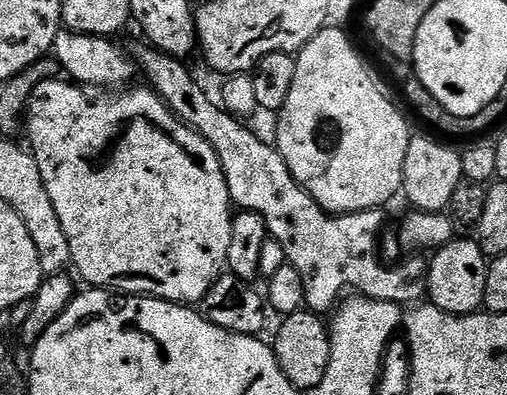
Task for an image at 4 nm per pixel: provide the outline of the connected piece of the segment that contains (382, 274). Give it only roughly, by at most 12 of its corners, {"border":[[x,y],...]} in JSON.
{"border":[[144,45],[160,100],[214,149],[241,211],[263,217],[306,285],[416,305],[428,264],[383,267],[384,211],[330,215],[192,76]]}

